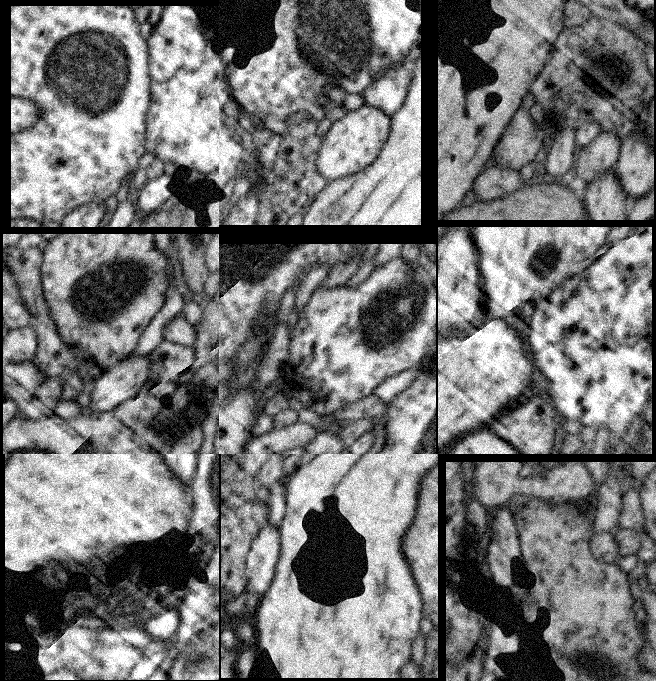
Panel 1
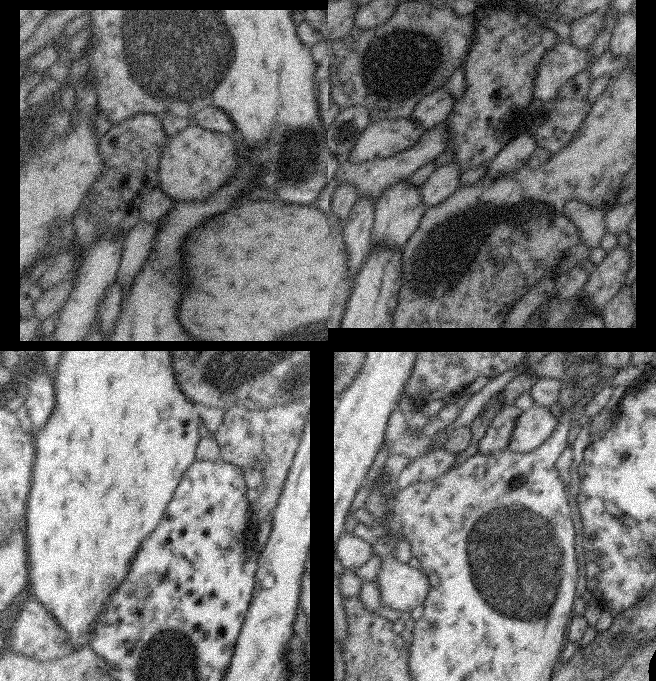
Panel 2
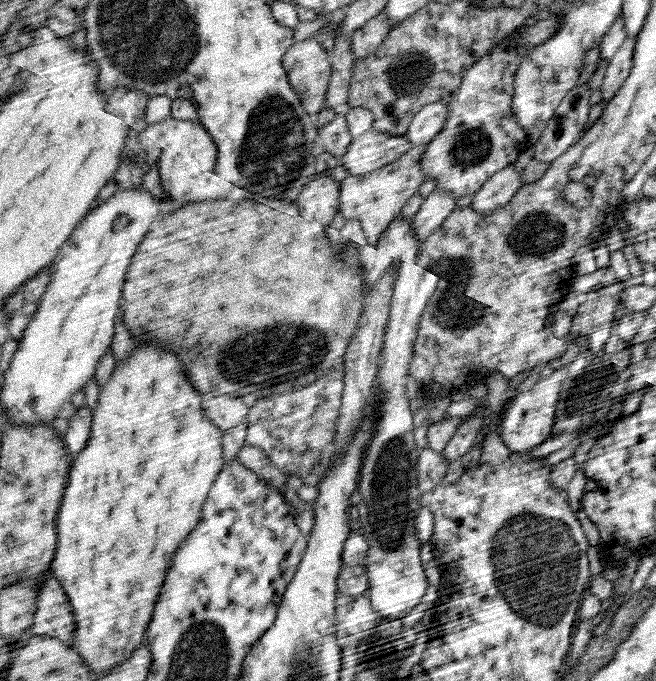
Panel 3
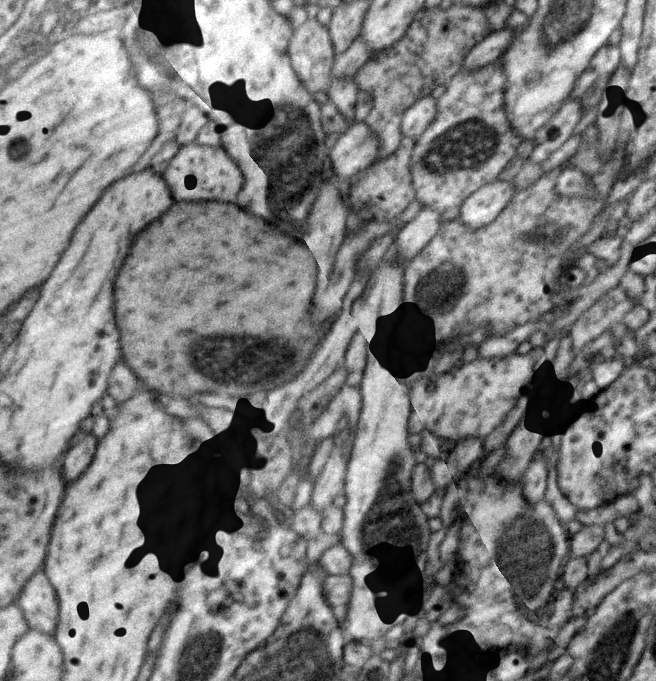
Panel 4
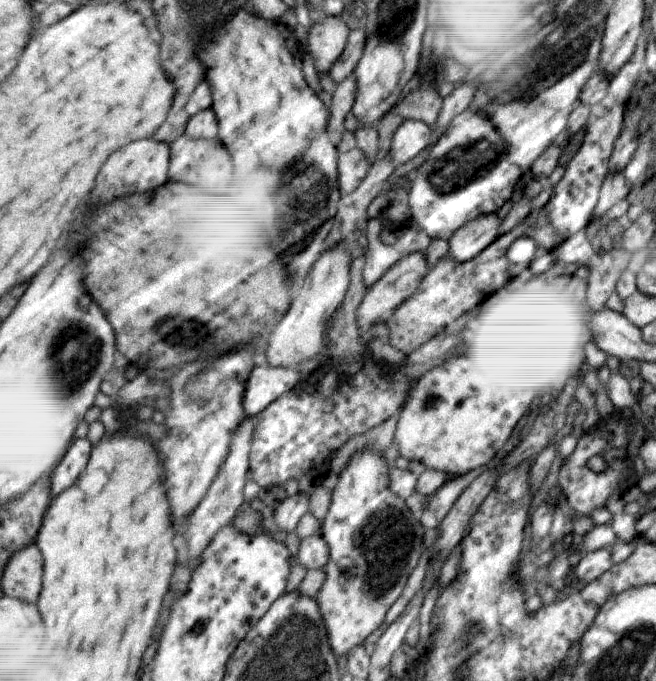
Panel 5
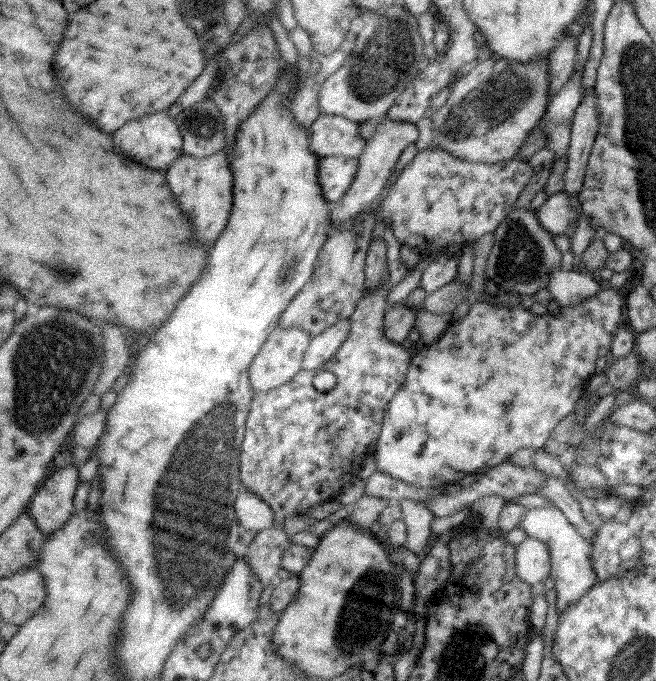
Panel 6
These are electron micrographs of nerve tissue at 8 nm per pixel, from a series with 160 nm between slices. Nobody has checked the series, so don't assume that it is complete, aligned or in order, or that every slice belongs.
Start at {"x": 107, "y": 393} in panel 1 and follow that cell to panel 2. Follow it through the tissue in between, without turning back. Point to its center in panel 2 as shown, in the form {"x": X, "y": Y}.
{"x": 513, "y": 158}

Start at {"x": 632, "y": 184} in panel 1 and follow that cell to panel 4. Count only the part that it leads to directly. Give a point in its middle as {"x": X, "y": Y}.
{"x": 384, "y": 527}

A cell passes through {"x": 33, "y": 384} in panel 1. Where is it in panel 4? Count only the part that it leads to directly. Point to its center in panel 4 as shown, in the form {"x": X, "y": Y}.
{"x": 356, "y": 152}

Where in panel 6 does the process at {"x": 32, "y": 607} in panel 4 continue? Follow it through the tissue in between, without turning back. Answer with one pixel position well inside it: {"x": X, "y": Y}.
{"x": 20, "y": 549}

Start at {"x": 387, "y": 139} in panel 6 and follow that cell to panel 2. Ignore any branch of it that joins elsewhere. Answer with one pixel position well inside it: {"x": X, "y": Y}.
{"x": 436, "y": 109}

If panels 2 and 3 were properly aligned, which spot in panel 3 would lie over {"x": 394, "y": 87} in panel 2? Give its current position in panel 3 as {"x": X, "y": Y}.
{"x": 402, "y": 93}

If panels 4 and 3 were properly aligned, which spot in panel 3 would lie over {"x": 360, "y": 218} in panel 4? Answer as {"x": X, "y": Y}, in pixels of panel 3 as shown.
{"x": 356, "y": 224}

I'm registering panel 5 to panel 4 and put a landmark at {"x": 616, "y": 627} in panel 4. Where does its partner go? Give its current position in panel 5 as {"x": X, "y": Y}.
{"x": 625, "y": 640}

